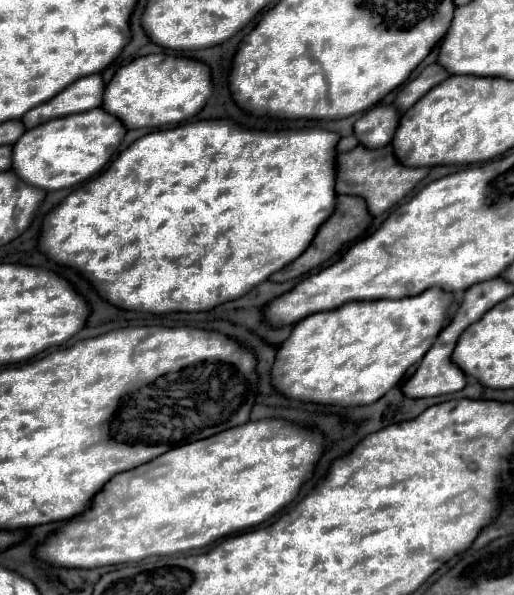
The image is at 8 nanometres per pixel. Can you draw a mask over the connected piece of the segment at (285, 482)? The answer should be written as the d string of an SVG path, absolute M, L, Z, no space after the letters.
M282 419L248 421L246 425L226 429L214 437L180 445L138 469L130 469L130 473L118 473L118 477L114 477L98 497L94 497L94 505L90 505L86 513L66 521L36 547L36 557L52 567L96 569L134 563L152 555L174 555L206 547L222 537L260 525L292 503L302 483L312 477L320 455L320 433L296 427Z

